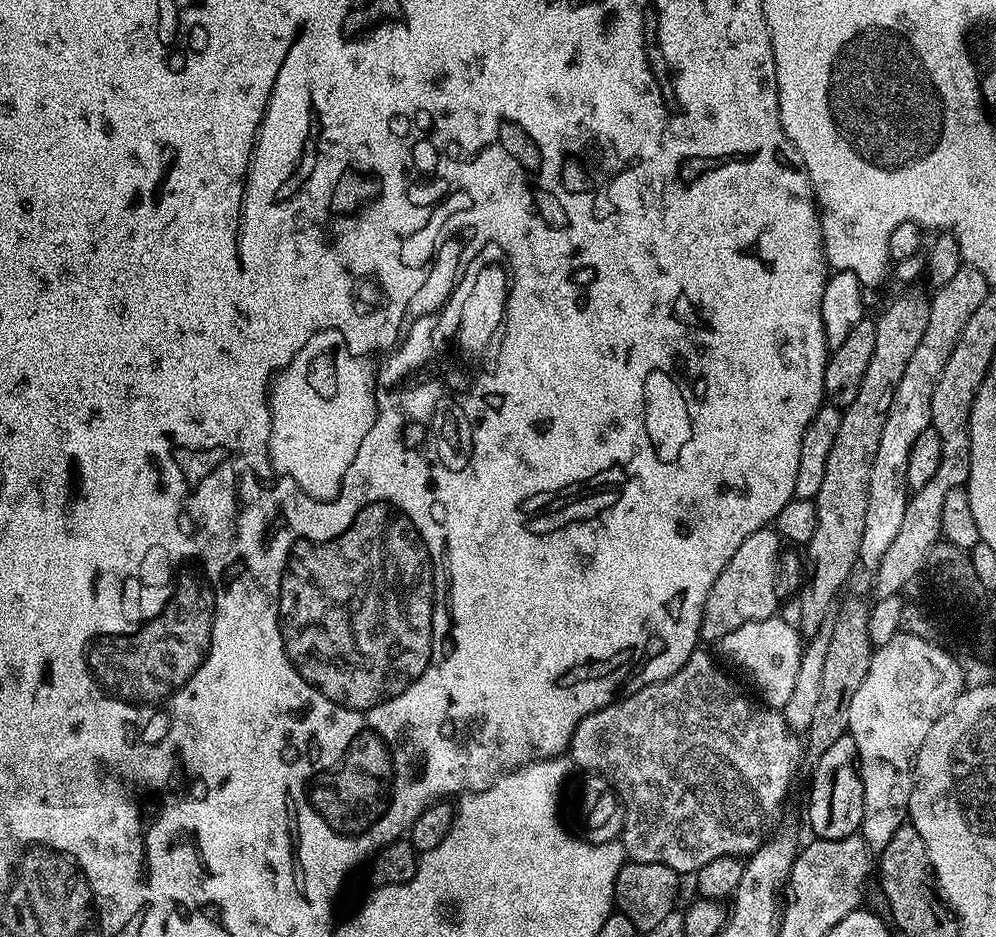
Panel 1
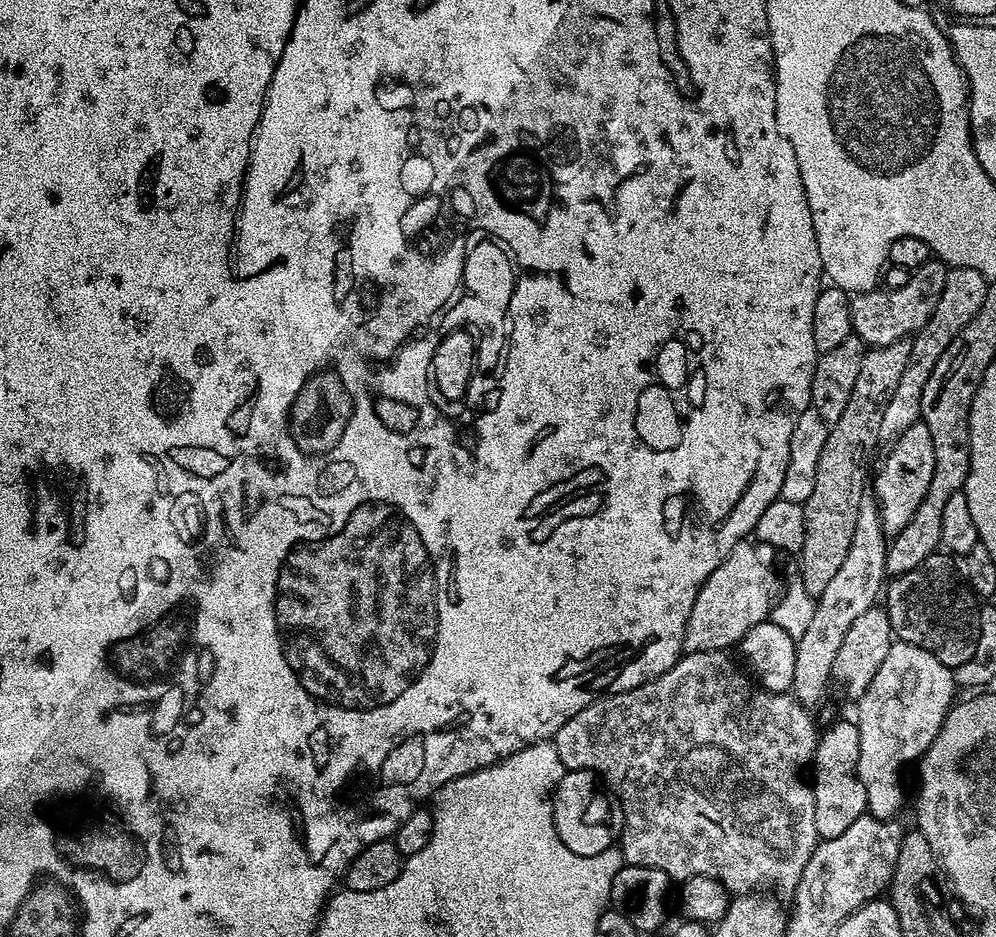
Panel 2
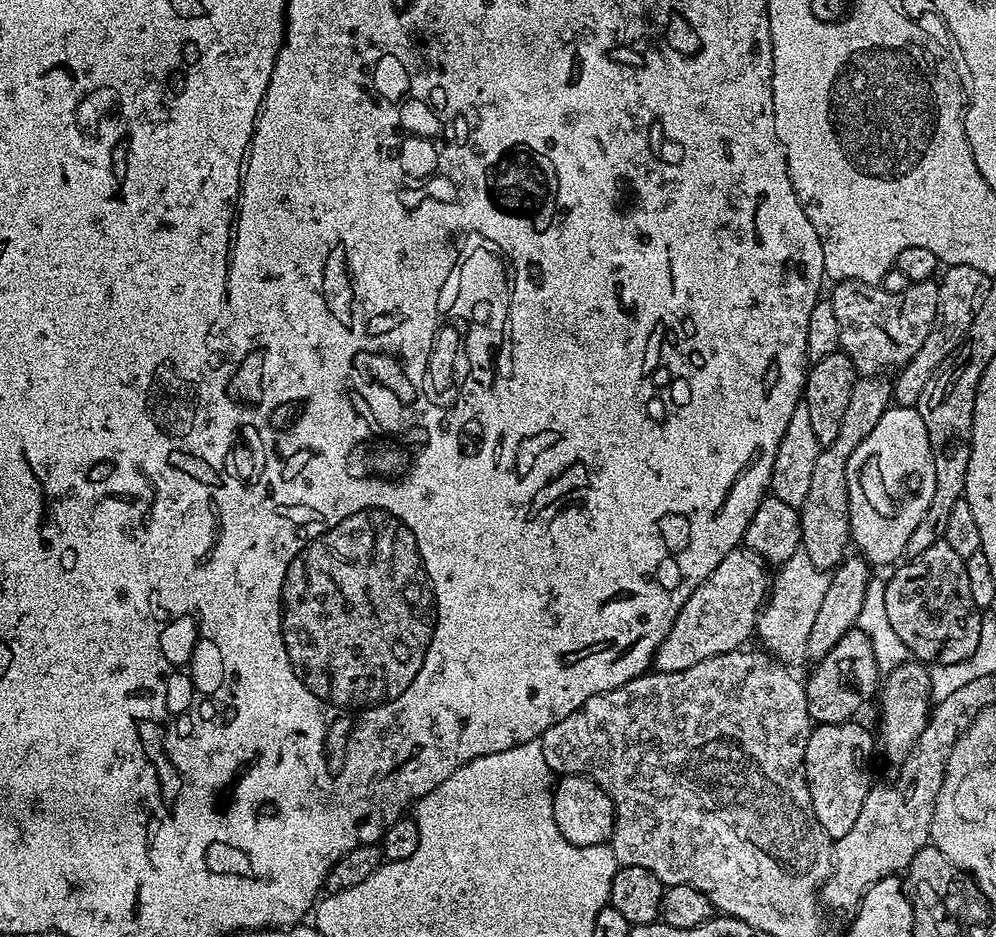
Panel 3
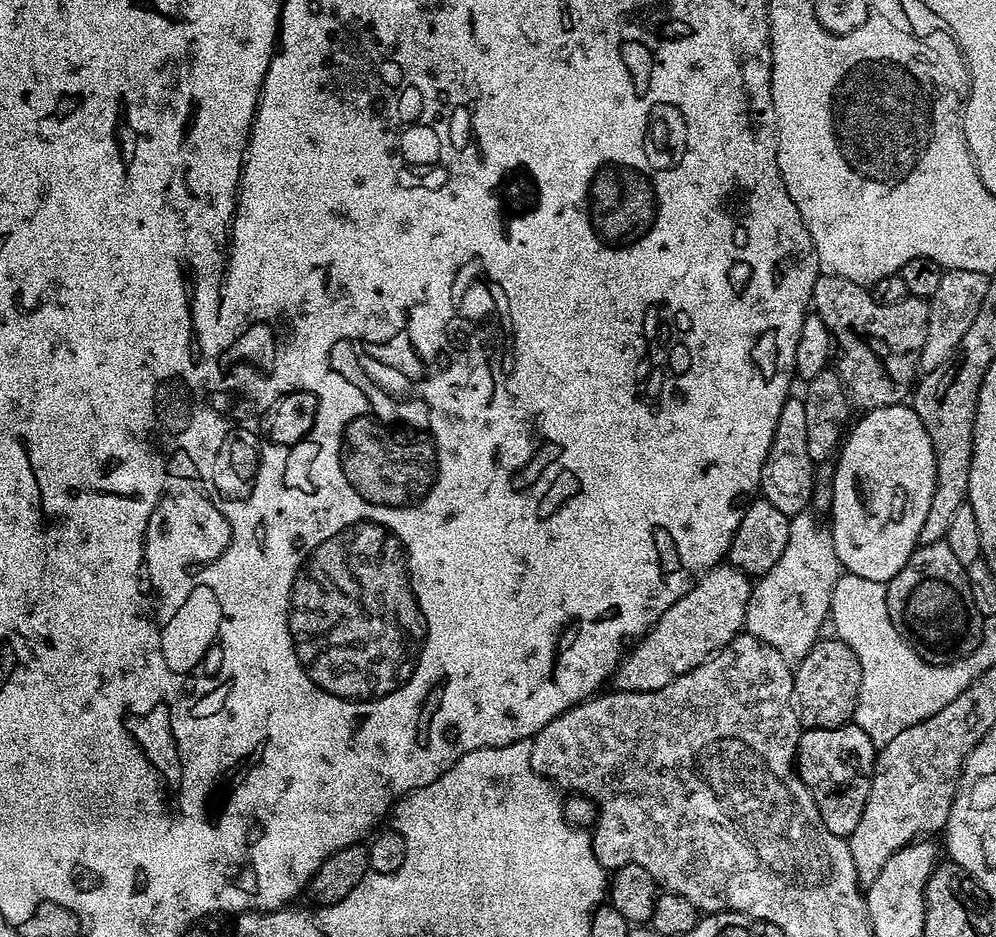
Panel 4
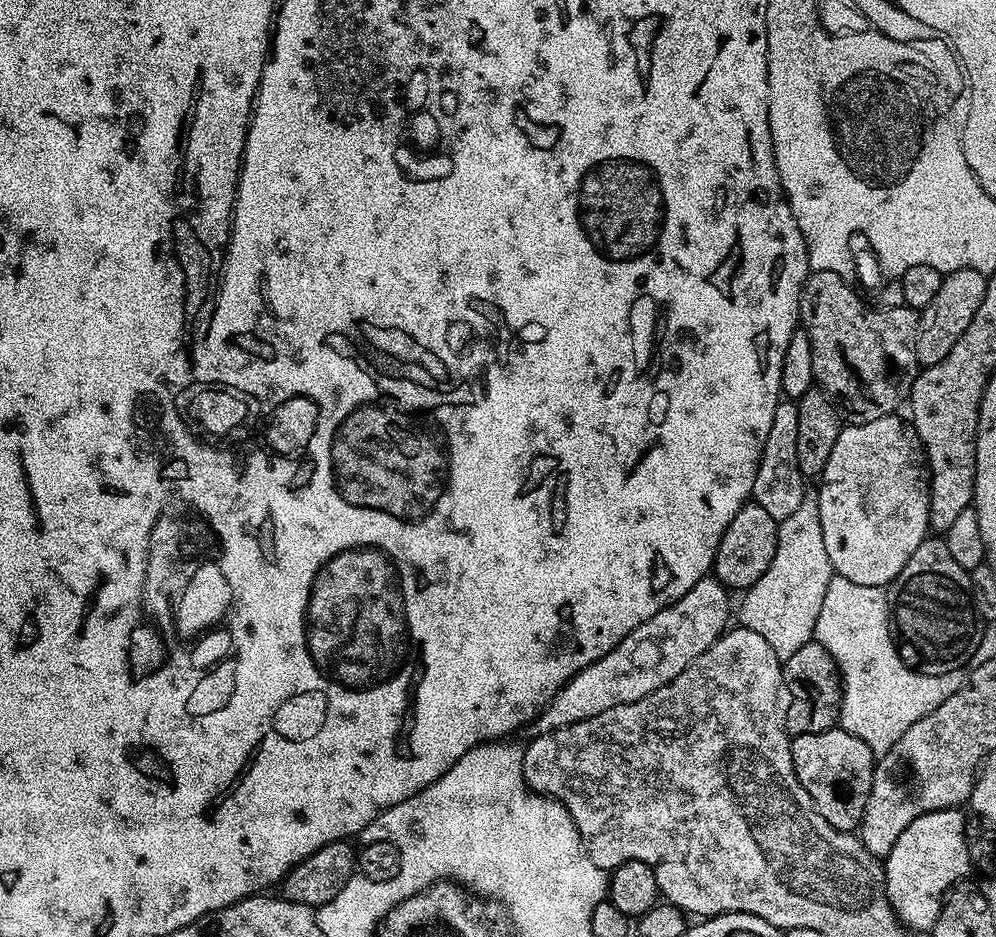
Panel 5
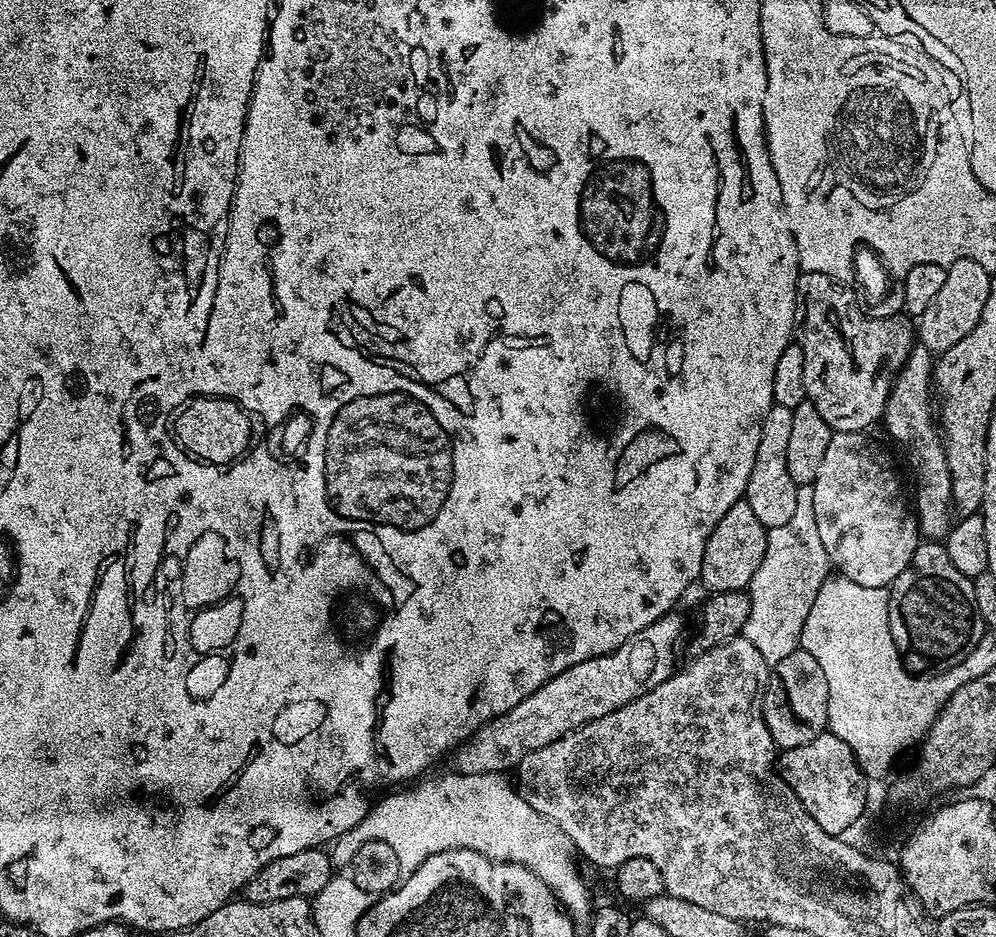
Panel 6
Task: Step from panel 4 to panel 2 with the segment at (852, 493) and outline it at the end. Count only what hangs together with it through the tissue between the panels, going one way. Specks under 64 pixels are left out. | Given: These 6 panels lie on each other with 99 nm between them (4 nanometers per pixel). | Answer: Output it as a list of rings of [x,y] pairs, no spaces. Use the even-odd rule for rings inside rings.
[[[917,422],[891,441],[889,448],[892,449],[885,454],[884,469],[880,472],[880,518],[884,522],[885,533],[895,534],[910,522],[910,518],[914,518],[914,510],[918,510],[922,498],[926,498],[930,477],[934,474],[934,442],[930,438],[930,430],[926,430],[923,422]]]

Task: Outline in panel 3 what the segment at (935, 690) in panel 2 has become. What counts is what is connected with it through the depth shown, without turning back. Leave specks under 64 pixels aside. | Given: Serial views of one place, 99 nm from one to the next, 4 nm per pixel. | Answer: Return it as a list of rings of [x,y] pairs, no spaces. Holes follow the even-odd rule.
[[[905,662],[897,664],[891,672],[883,677],[878,688],[878,700],[880,696],[880,740],[878,736],[878,748],[888,756],[893,756],[896,762],[903,761],[904,757],[912,751],[912,747],[920,741],[922,730],[928,725],[930,715],[930,697],[932,687],[928,677],[929,669],[920,662]]]

